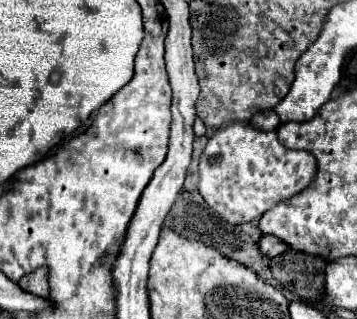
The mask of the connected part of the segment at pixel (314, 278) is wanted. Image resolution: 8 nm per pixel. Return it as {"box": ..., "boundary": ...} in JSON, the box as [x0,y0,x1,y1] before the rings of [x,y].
{"box":[270,250,326,302],"boundary":[[[286,250],[270,260],[270,272],[288,300],[316,302],[324,286],[326,260],[296,250]]]}

